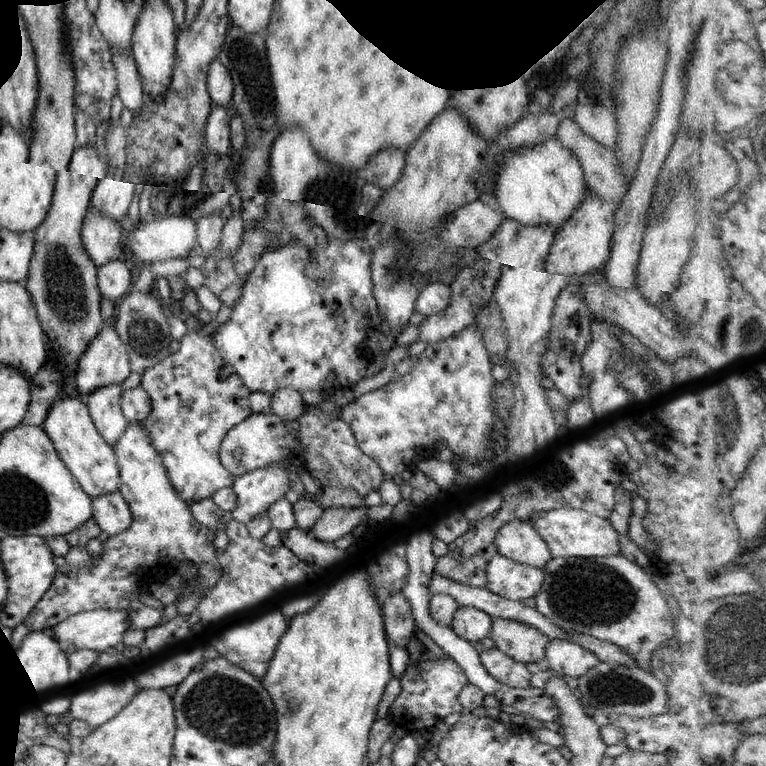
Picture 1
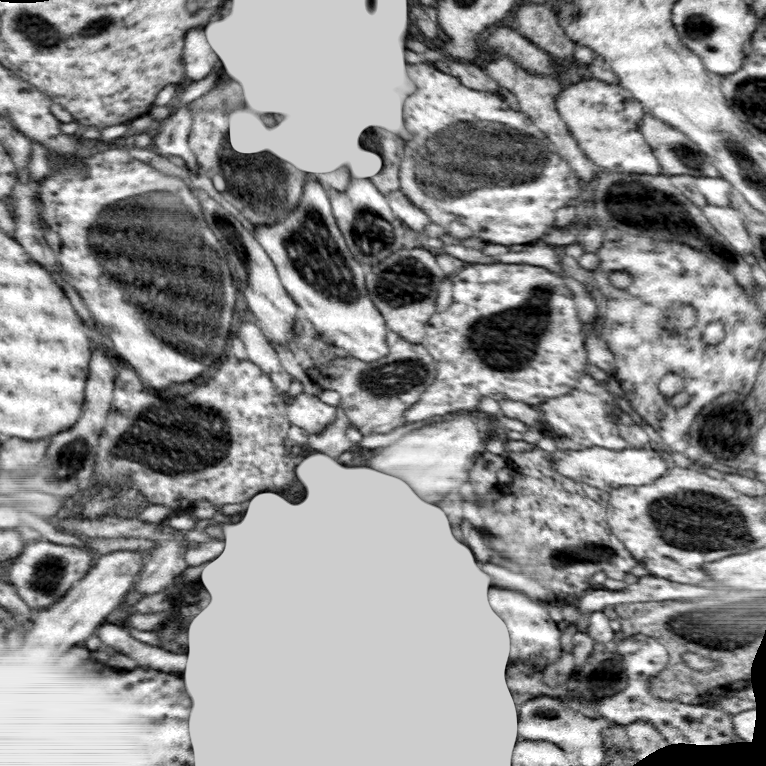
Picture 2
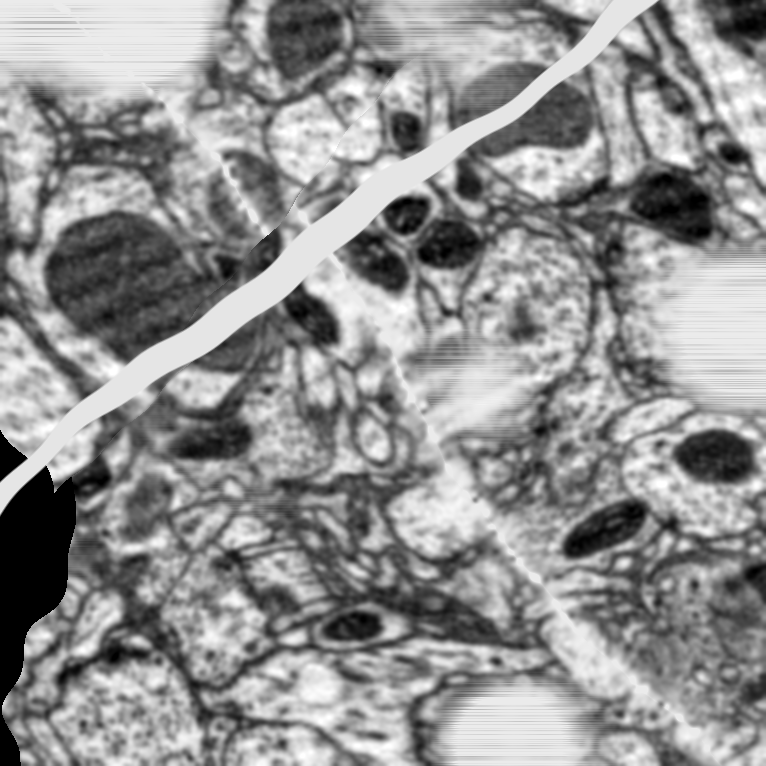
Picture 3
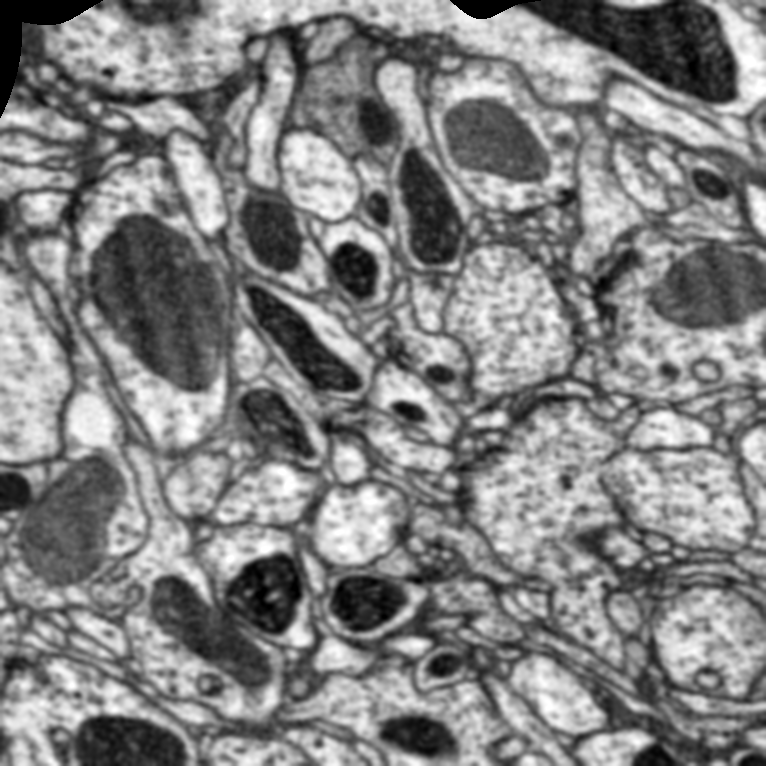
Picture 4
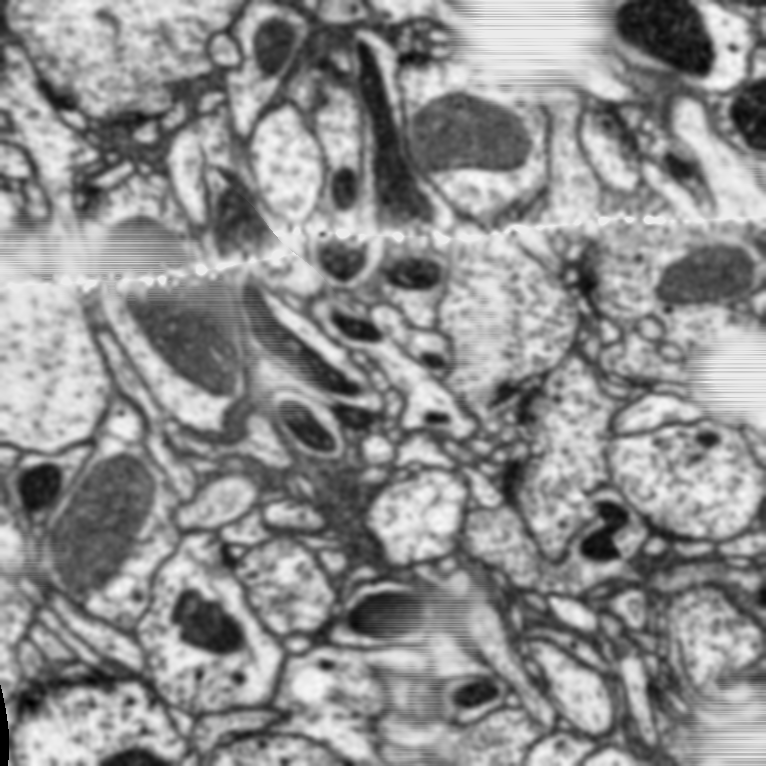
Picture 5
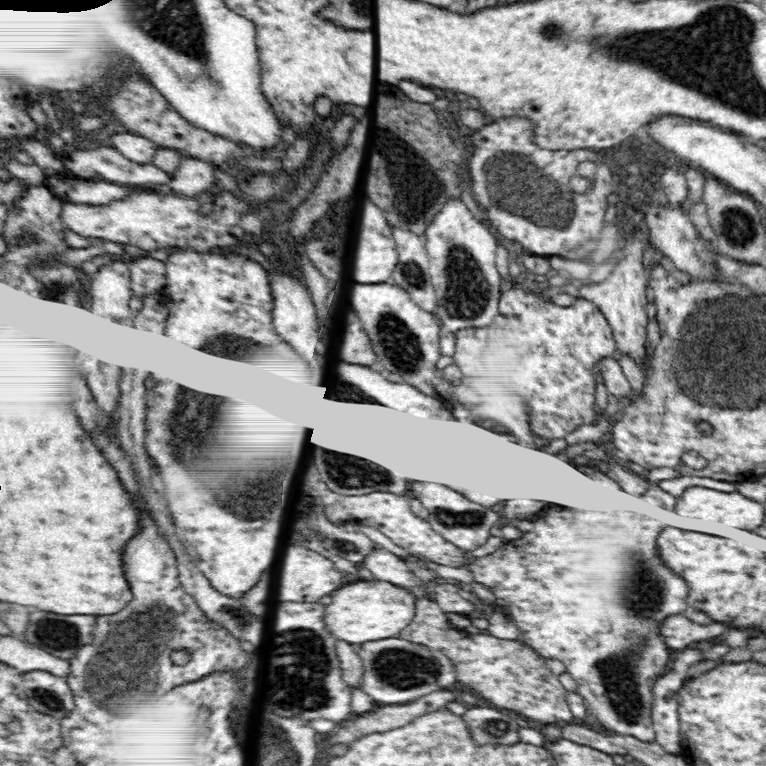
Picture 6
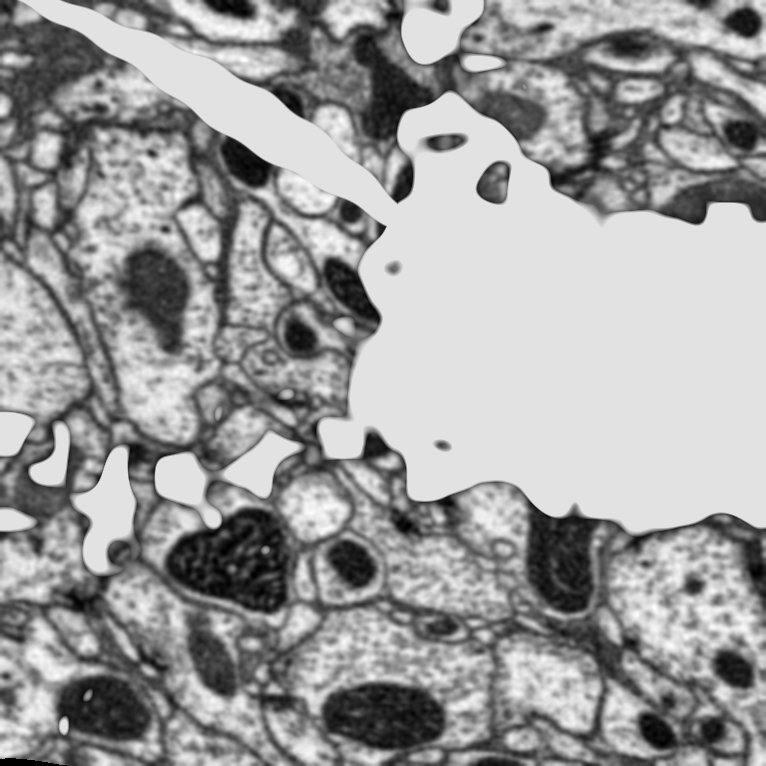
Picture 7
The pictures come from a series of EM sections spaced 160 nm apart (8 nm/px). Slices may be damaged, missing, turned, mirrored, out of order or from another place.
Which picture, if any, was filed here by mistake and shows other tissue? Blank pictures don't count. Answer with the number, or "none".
1

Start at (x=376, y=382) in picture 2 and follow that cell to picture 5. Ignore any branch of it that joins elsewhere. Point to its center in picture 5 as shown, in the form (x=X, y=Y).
(x=430, y=348)

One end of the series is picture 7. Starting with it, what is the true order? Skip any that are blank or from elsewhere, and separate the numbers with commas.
7, 6, 4, 5, 3, 2

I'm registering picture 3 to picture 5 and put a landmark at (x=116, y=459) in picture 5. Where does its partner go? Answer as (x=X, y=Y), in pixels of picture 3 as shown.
(x=142, y=464)

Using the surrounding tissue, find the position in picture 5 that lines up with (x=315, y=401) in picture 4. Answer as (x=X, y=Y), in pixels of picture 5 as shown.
(x=341, y=413)

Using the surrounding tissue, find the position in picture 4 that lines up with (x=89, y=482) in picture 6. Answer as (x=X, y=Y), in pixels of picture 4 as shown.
(x=33, y=336)

